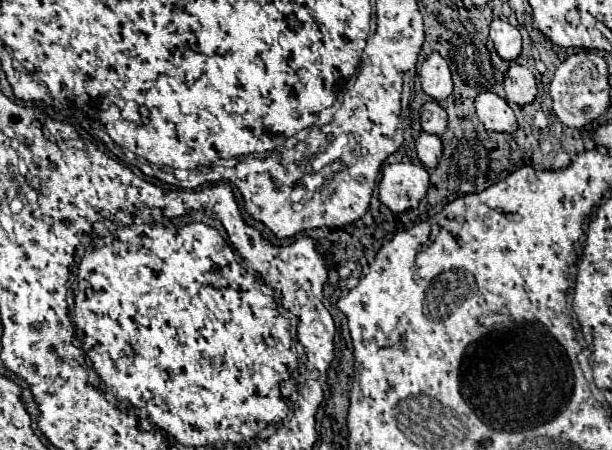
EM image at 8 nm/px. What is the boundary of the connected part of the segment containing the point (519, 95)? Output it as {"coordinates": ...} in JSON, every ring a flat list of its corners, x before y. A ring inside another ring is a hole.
{"coordinates":[[512,64,504,76,504,88,506,88,506,100,516,102,520,106,530,104,536,96,536,78,528,66]]}

